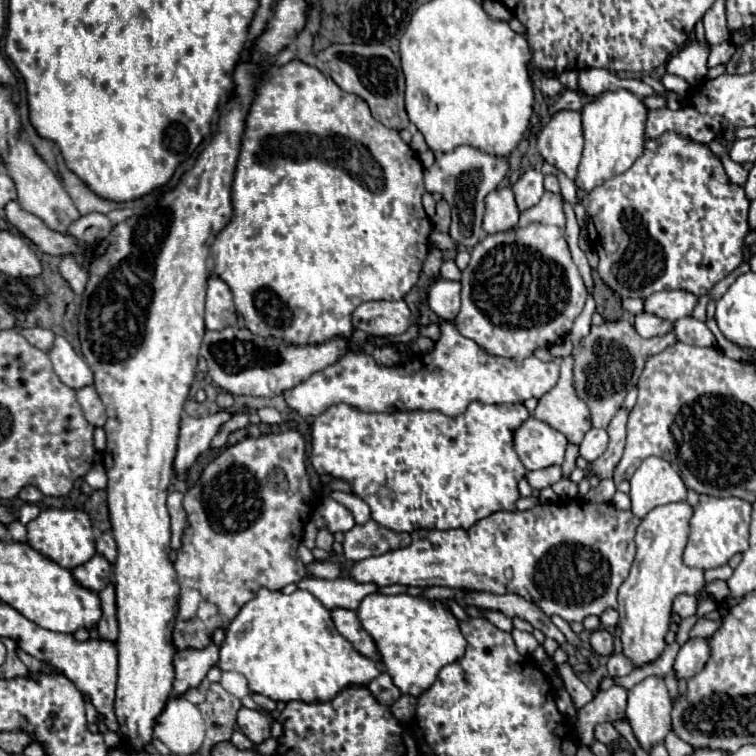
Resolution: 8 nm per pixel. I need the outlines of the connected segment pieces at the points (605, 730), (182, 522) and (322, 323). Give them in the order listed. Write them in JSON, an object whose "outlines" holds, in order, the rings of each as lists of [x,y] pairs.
{"outlines":[[[[600,723],[600,725],[594,727],[594,737],[596,737],[596,741],[600,741],[604,745],[612,745],[612,743],[618,741],[620,735],[612,727],[612,723]]],[[[172,491],[168,495],[168,511],[170,511],[170,517],[172,517],[172,549],[178,549],[180,547],[180,537],[182,537],[182,531],[186,529],[186,513],[182,509],[182,493],[180,491]]],[[[294,59],[284,67],[272,69],[264,77],[252,99],[232,181],[234,215],[212,243],[214,271],[232,289],[236,309],[242,313],[246,327],[252,329],[252,333],[260,333],[264,337],[284,337],[284,341],[296,345],[324,343],[336,335],[354,333],[350,313],[352,309],[356,309],[356,305],[380,299],[402,299],[416,285],[418,275],[422,271],[422,263],[428,255],[428,235],[432,231],[432,223],[422,207],[424,193],[424,167],[418,155],[400,139],[398,131],[388,129],[380,121],[376,121],[370,115],[370,109],[364,99],[342,91],[330,77],[324,77],[316,67]]]]}

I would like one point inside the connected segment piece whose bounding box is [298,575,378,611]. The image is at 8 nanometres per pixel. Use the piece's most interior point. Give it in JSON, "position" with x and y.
{"position":[340,593]}

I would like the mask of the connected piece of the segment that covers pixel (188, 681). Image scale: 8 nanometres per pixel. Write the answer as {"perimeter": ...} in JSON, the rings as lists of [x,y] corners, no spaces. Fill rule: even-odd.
{"perimeter":[[[218,627],[212,633],[212,641],[208,647],[176,651],[176,655],[174,655],[176,683],[174,683],[172,695],[186,693],[190,687],[198,687],[204,681],[208,669],[218,663],[218,653],[220,653],[224,639],[226,639],[226,629]]]}

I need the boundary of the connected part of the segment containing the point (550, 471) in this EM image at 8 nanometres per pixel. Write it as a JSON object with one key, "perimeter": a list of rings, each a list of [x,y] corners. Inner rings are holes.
{"perimeter":[[[552,465],[548,469],[540,469],[540,471],[530,471],[526,475],[528,483],[532,489],[544,489],[544,487],[552,487],[554,483],[558,483],[562,477],[562,469],[558,465]]]}

